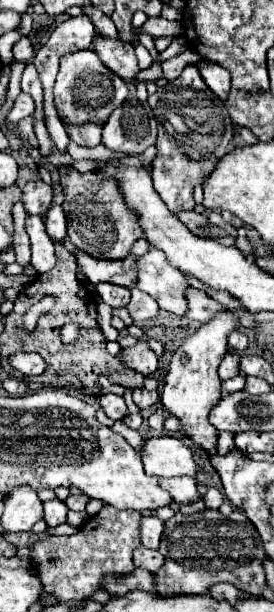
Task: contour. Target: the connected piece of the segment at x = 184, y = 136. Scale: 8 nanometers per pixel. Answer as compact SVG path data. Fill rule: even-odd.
M187 65L183 73L169 81L157 93L149 95L149 105L161 123L157 135L157 157L153 159L153 187L173 213L193 211L193 187L203 183L203 179L213 171L217 161L229 151L233 139L233 121L225 109L225 103L213 95L205 85L199 69Z

